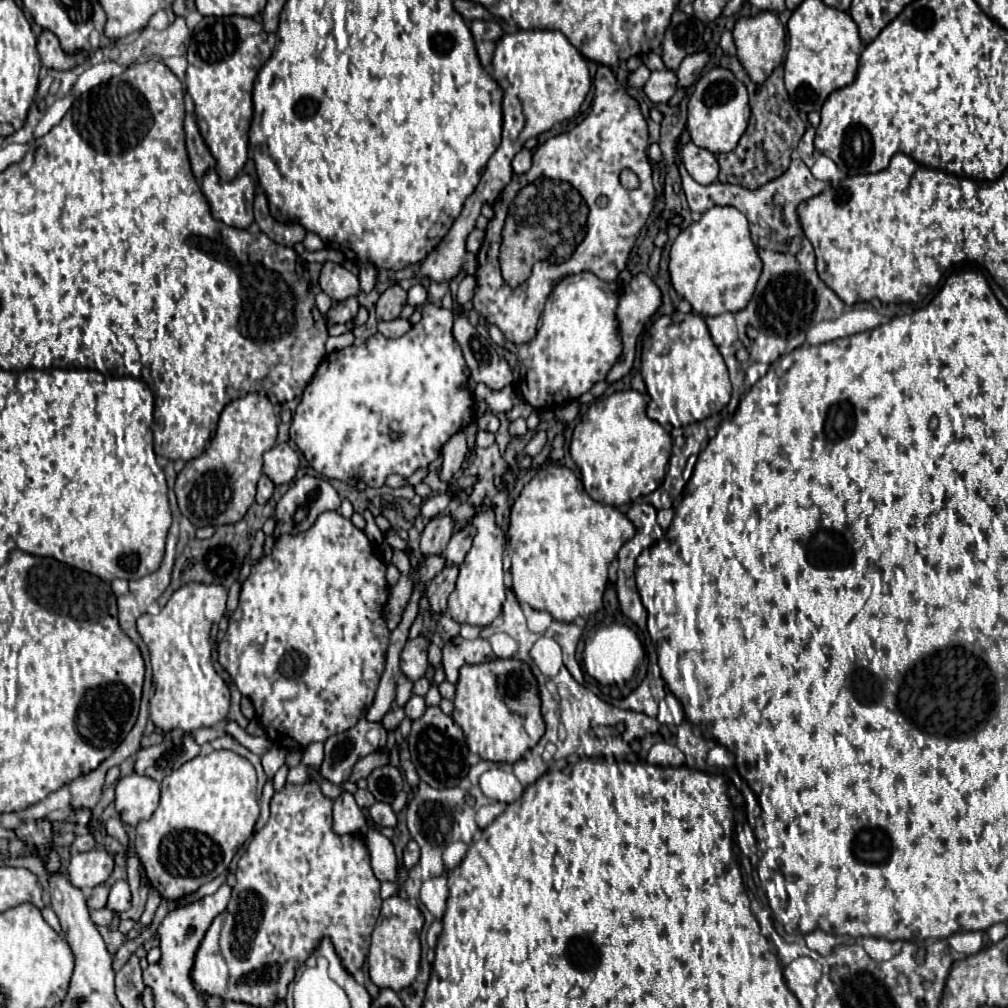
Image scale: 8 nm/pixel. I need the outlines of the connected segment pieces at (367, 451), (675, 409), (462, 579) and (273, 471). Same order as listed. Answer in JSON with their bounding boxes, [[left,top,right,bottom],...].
[[290,303,474,487],[642,313,730,427],[448,505,506,627],[264,443,300,483]]

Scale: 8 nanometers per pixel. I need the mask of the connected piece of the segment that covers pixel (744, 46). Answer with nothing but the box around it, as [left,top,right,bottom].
[734,11,786,83]

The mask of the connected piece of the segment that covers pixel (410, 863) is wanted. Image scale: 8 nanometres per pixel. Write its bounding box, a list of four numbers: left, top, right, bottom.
[404,839,420,869]

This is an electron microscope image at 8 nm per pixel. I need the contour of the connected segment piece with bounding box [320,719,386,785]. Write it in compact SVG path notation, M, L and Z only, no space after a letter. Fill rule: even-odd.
M360 719L350 731L342 735L332 735L324 743L324 763L320 767L320 775L336 785L342 785L354 763L380 747L386 745L386 729L378 723L368 723ZM370 731L376 733L376 739L370 739Z

